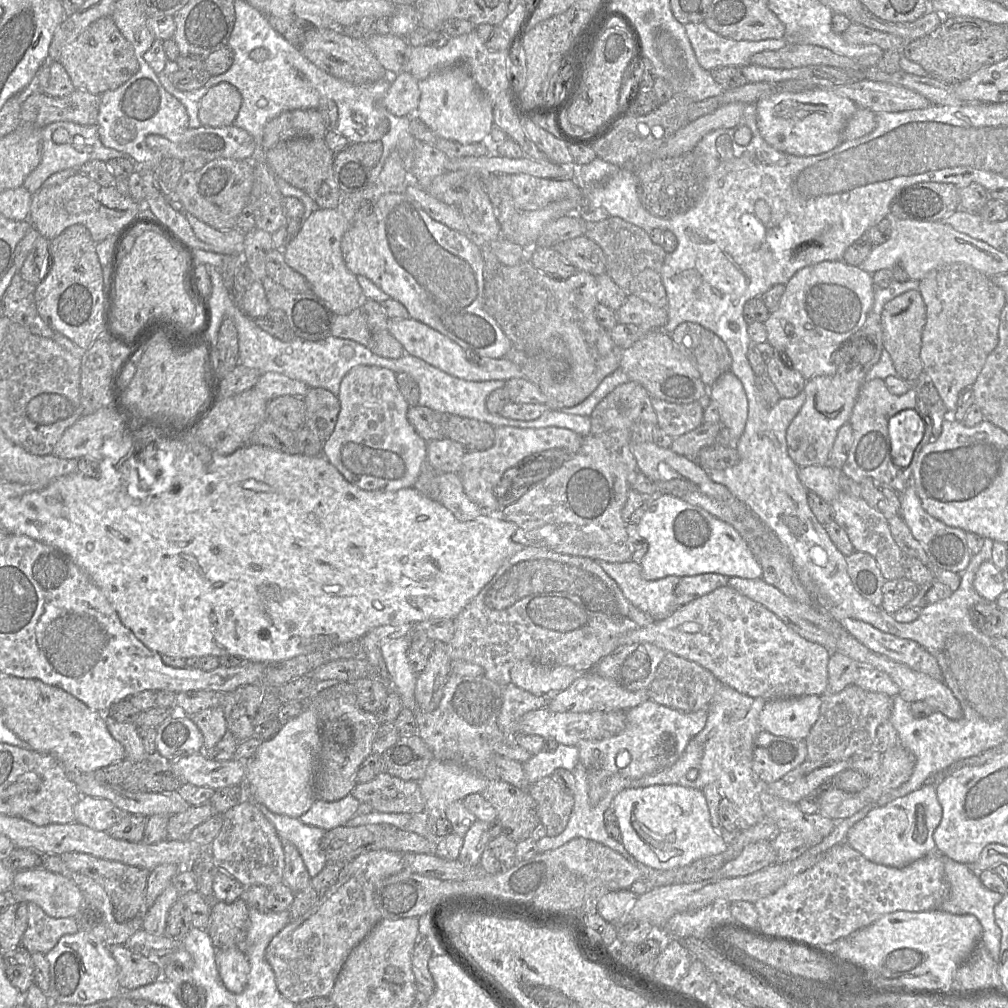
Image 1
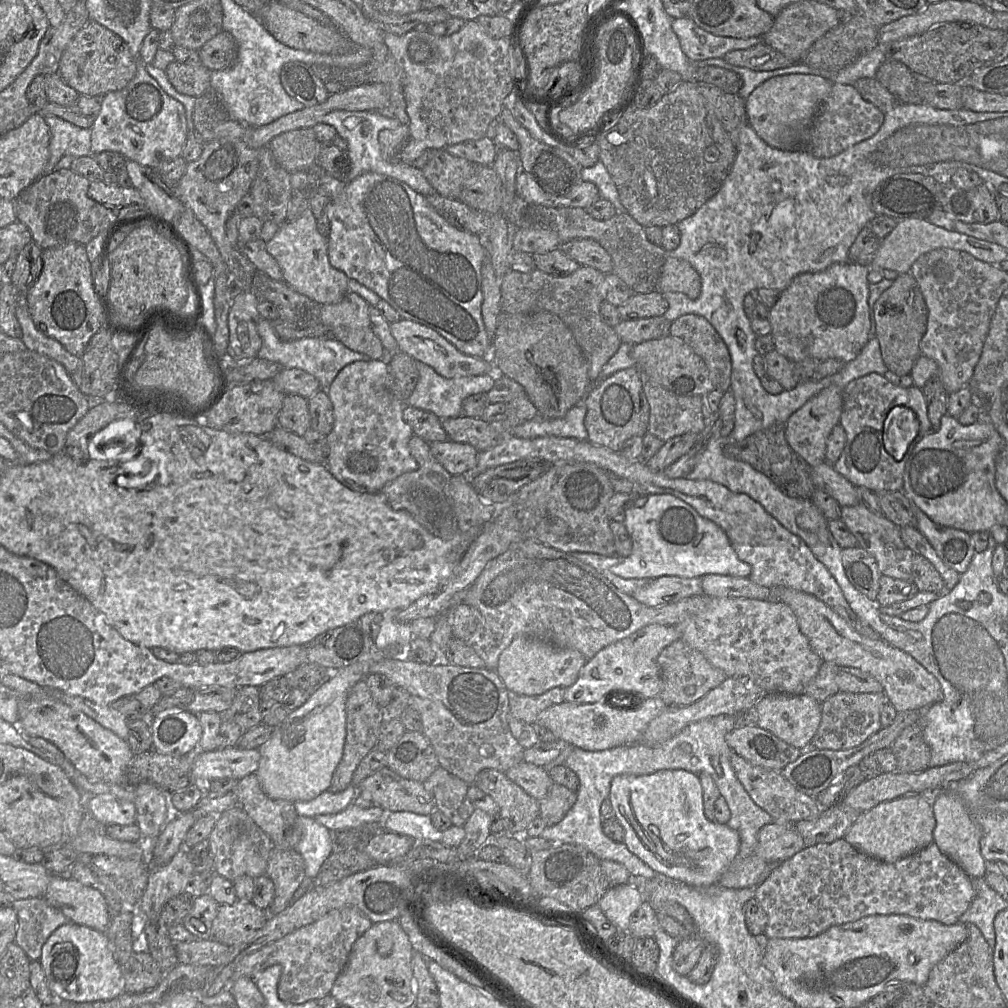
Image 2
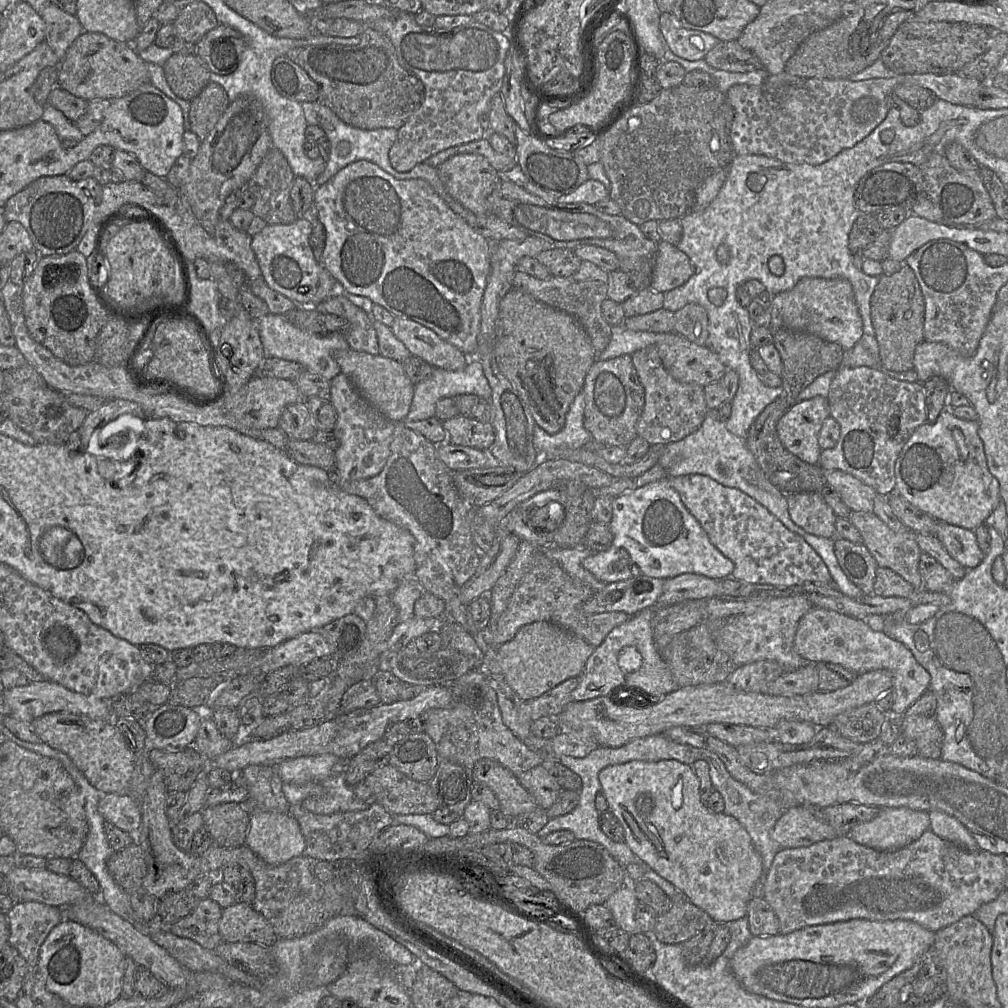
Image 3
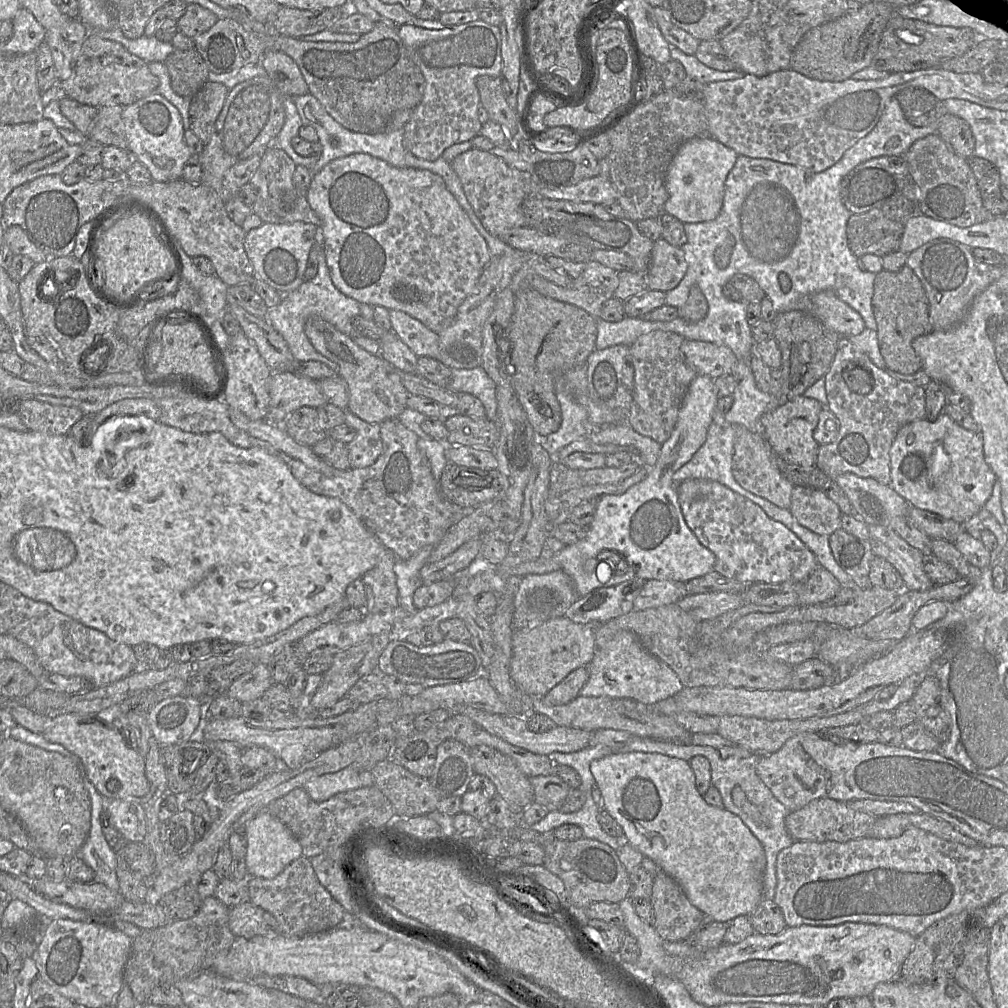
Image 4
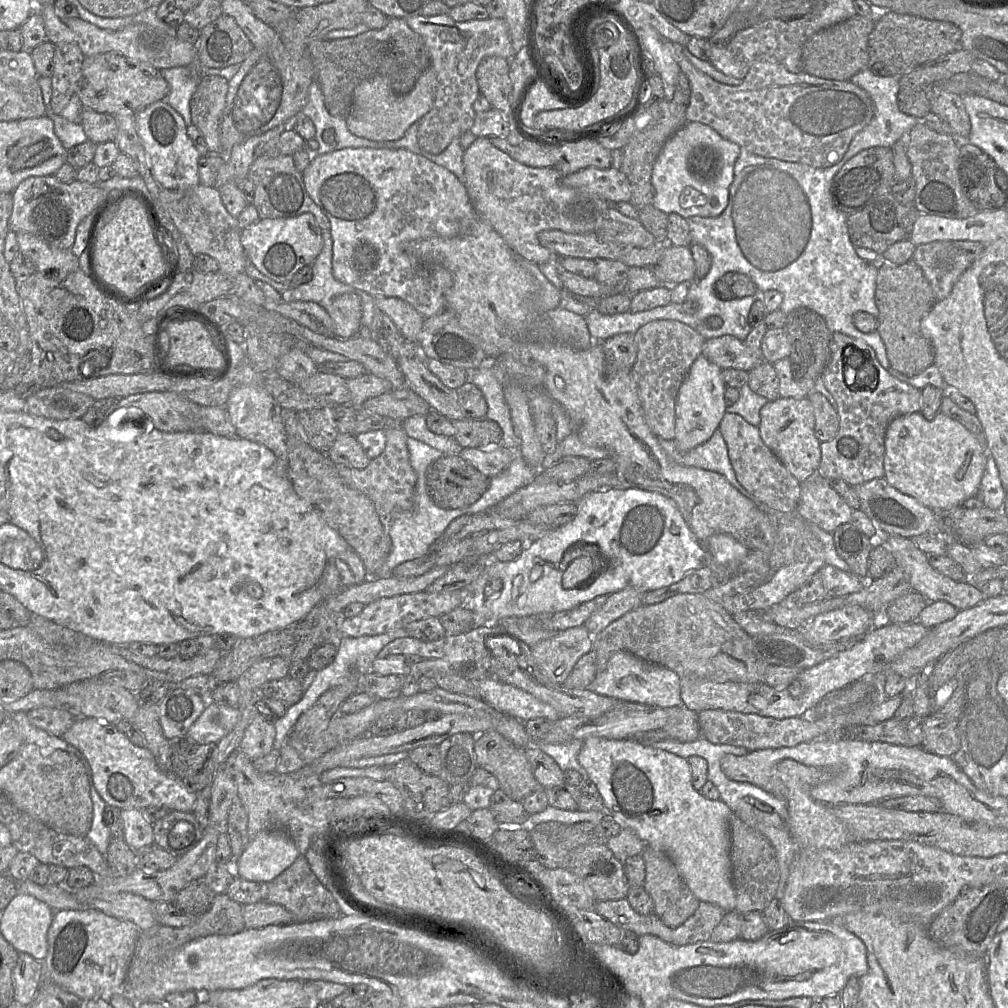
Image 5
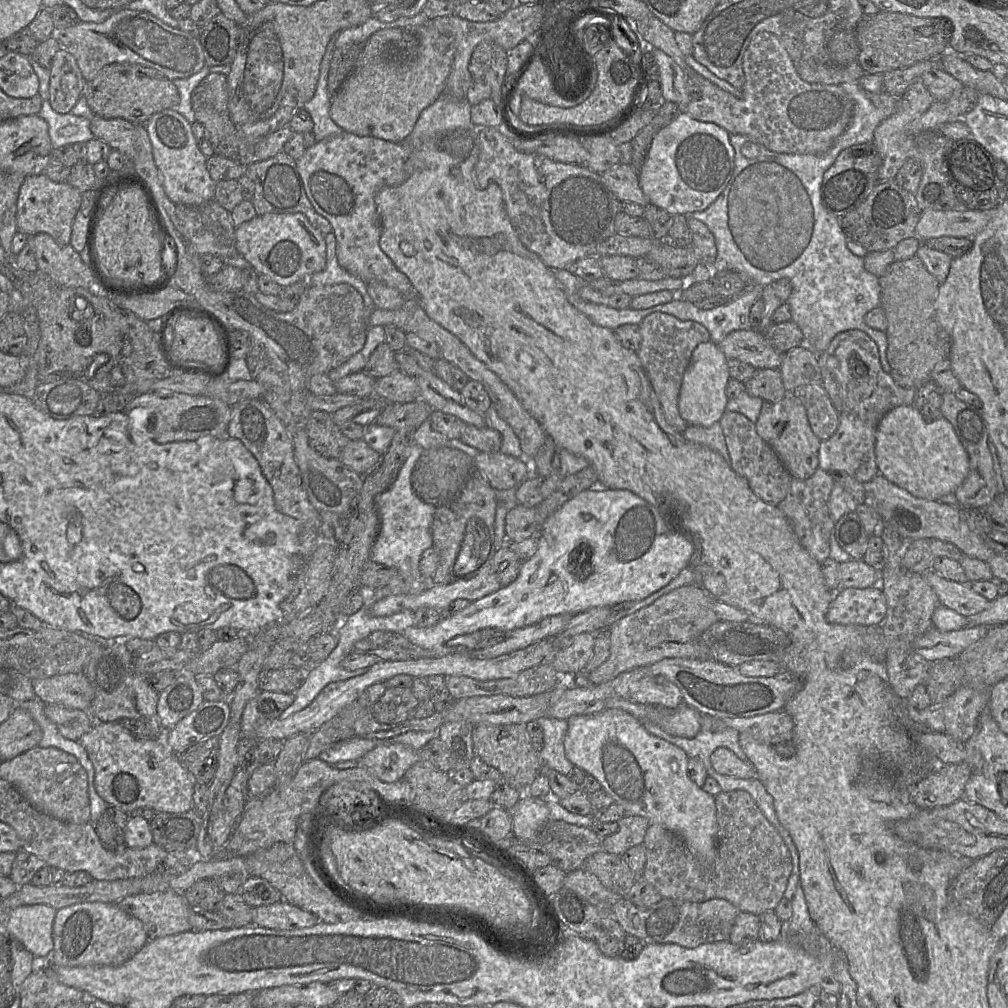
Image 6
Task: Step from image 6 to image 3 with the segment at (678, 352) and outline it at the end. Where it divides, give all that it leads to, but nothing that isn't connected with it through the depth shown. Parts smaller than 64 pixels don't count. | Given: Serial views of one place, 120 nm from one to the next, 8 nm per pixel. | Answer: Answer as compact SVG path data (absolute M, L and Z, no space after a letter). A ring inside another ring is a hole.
M656 345L640 349L631 357L645 394L644 409L636 423L637 436L647 440L651 446L664 446L695 432L709 410L704 388L674 379L663 366Z

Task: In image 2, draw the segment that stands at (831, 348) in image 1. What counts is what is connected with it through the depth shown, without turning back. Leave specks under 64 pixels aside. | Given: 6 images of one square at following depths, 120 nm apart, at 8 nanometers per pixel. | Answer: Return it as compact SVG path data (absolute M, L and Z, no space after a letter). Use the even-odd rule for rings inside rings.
M849 261L794 277L769 309L775 350L793 363L805 358L853 360L870 338L869 268Z

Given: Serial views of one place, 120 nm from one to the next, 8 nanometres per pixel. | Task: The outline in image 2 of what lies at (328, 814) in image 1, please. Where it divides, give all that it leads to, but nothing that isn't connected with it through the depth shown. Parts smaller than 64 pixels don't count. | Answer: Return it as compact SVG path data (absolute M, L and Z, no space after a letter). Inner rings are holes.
M350 785L341 792L324 791L310 801L296 801L293 804L298 817L315 818L318 815L336 814L343 811L357 796L357 787Z

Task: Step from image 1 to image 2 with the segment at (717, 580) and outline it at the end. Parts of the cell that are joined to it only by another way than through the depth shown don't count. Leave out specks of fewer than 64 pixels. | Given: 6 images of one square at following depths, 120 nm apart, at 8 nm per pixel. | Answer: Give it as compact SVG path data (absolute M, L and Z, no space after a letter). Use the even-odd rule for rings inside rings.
M662 576L650 579L638 588L632 597L649 607L658 607L694 595L703 595L699 577Z

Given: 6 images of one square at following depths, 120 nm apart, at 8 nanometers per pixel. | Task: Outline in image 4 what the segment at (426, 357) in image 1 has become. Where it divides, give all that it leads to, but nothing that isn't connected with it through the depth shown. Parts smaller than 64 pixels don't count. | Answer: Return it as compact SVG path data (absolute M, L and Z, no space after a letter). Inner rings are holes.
M389 310L392 330L398 338L418 357L437 358L438 334L419 320L400 310Z

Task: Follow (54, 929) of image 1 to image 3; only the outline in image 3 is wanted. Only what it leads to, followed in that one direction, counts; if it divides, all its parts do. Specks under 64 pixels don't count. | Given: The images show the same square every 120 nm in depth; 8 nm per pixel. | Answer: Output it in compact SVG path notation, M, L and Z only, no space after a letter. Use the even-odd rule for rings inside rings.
M16 901L6 916L10 929L8 943L15 947L28 965L35 970L41 945L50 931L64 920L62 908L34 901Z

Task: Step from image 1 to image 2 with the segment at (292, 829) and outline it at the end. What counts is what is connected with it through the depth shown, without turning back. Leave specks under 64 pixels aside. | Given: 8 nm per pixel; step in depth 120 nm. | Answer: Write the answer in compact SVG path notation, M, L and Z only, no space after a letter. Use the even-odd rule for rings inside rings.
M297 817L294 826L301 831L295 850L305 863L305 876L314 879L333 852L333 832L314 818Z

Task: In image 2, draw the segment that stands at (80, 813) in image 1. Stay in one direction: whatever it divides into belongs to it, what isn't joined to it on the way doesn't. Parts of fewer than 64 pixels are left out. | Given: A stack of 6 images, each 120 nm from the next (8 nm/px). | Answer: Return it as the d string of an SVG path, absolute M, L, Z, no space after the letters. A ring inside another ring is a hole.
M111 795L93 796L87 804L87 811L104 827L111 824L131 825L137 823L134 802L121 800Z

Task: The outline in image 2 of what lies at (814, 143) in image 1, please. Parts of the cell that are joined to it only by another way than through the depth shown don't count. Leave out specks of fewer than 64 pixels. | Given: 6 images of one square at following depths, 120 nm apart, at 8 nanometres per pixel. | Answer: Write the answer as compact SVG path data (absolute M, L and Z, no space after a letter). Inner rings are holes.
M786 74L767 79L745 99L747 123L769 146L783 151L802 149L802 133L830 95L832 82L818 75Z

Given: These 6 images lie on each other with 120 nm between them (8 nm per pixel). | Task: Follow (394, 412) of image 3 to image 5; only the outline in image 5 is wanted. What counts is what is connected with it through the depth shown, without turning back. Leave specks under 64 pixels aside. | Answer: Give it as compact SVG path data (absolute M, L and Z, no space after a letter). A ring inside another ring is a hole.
M266 299L263 307L296 321L316 334L325 337L337 337L333 320L326 310L315 302L268 302Z

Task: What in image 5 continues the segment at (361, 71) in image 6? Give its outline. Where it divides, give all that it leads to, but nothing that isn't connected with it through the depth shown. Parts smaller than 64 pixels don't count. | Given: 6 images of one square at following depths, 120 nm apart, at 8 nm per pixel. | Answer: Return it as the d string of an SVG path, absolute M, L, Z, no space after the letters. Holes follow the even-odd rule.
M431 66L419 77L414 88L405 95L395 94L387 80L381 76L365 80L353 92L352 108L346 118L347 127L354 135L369 140L398 140L414 122L431 110L437 86L437 75Z

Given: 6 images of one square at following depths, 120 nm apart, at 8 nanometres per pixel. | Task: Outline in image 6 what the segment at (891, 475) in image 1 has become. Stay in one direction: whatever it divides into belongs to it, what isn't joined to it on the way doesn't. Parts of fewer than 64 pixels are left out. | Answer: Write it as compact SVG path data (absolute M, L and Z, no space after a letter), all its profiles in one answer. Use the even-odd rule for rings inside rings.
M847 330L837 334L828 348L818 355L819 367L826 367L834 376L842 398L842 411L836 432L820 442L819 467L826 472L845 471L861 483L871 481L878 473L875 456L876 430L882 417L898 406L913 405L917 389L904 388L895 383L881 366L877 344L861 330Z

